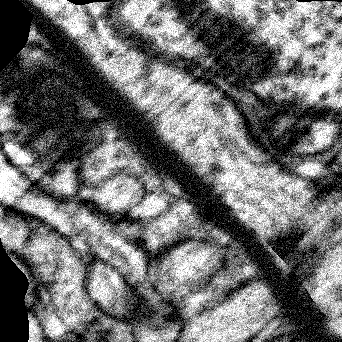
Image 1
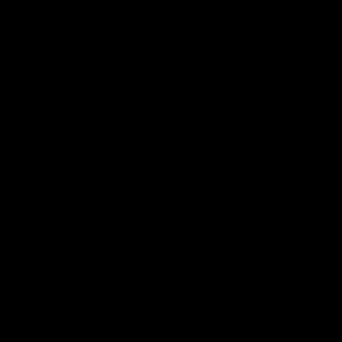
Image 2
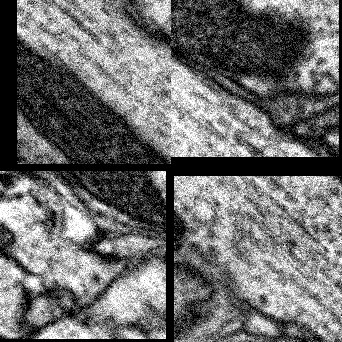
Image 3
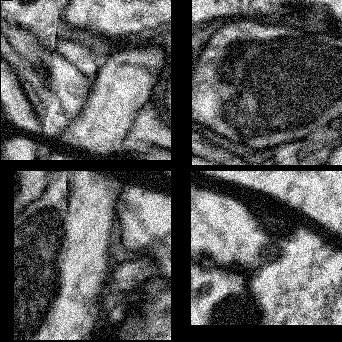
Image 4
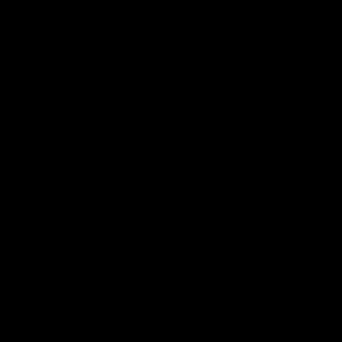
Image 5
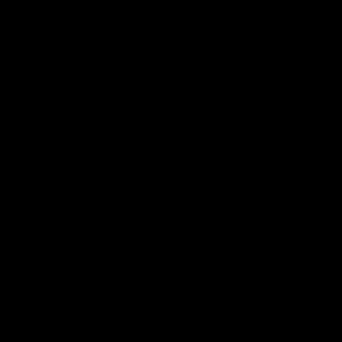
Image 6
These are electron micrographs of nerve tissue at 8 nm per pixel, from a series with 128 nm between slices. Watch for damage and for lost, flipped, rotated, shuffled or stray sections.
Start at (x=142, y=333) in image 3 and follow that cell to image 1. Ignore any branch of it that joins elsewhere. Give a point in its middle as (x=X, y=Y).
(x=105, y=289)

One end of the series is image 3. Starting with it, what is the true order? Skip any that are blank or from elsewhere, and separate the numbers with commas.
3, 1, 4

